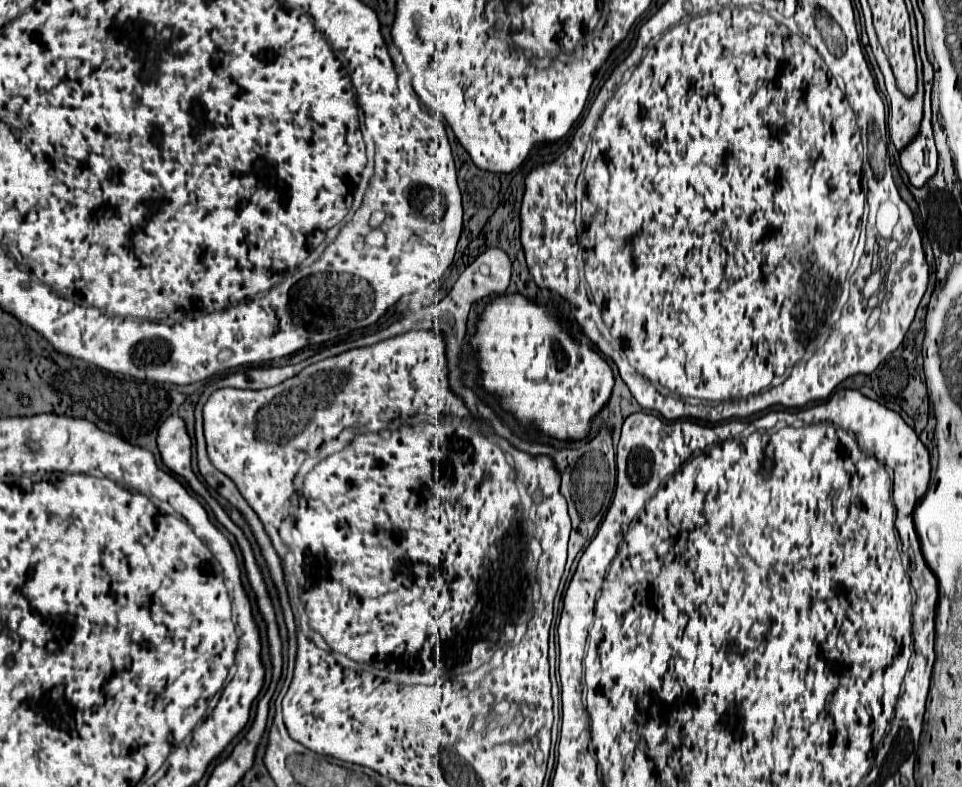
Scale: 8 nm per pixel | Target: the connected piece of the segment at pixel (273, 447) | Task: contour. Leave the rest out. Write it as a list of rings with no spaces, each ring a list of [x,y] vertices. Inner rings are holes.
[[[409,330],[369,348],[347,350],[339,356],[311,364],[285,384],[273,388],[221,388],[211,394],[203,408],[207,456],[217,470],[233,480],[241,496],[265,526],[273,548],[283,558],[287,548],[279,538],[279,524],[287,514],[291,480],[301,462],[319,454],[323,438],[337,436],[343,428],[357,424],[357,420],[371,422],[371,416],[377,416],[383,422],[391,422],[395,416],[409,418],[419,410],[419,406],[433,404],[437,404],[439,410],[439,398],[449,398],[447,404],[455,410],[461,406],[461,396],[451,394],[447,376],[449,368],[443,334],[437,330]],[[259,412],[261,436],[257,434]],[[295,416],[303,420],[297,426],[291,422],[289,428],[289,420]]]

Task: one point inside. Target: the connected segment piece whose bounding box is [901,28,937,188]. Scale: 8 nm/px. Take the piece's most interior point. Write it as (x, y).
(919, 159)

